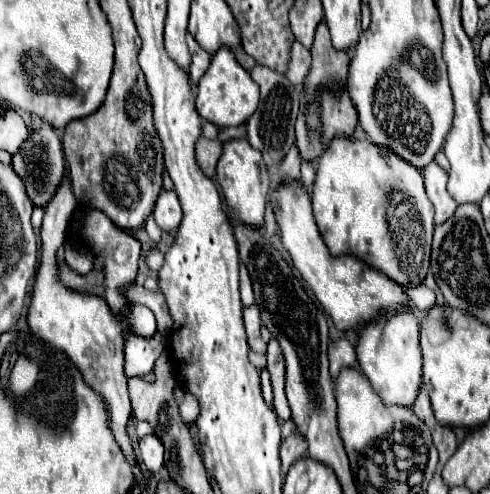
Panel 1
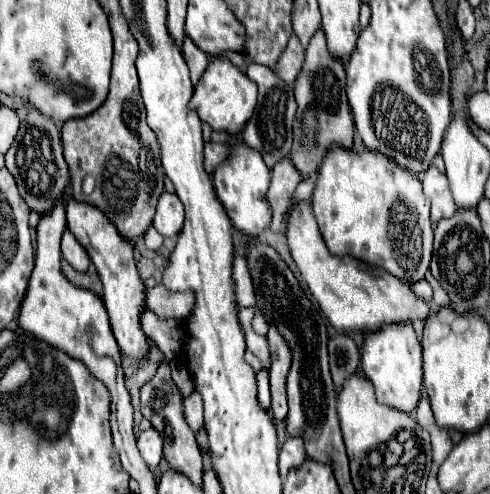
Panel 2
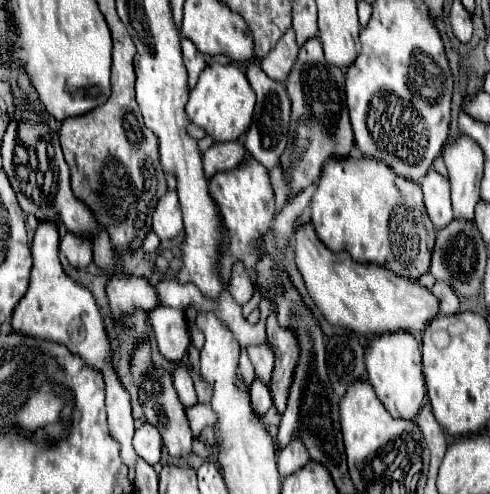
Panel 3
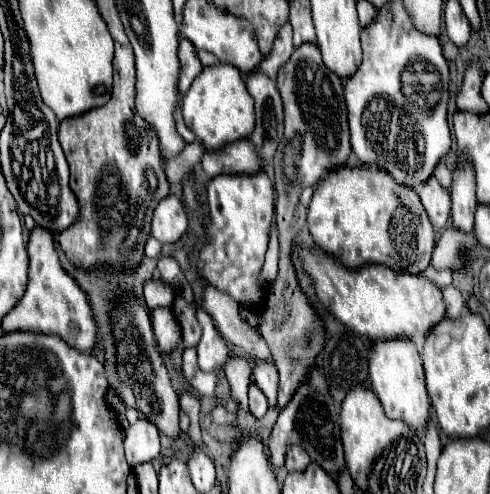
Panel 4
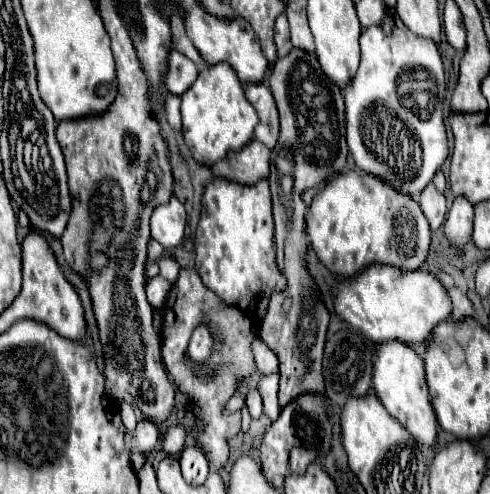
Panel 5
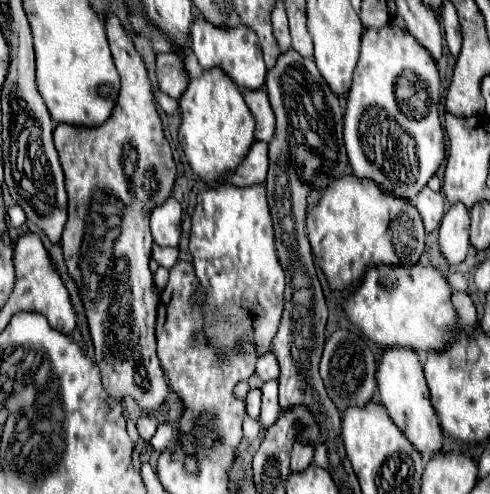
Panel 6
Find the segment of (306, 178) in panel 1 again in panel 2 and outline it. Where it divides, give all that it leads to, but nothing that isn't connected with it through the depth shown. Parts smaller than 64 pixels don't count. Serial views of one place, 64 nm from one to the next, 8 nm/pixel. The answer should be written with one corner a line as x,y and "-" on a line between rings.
314,178
310,180
302,180
294,192
294,200
300,200
300,202
310,202
310,196
312,196
312,190
314,190

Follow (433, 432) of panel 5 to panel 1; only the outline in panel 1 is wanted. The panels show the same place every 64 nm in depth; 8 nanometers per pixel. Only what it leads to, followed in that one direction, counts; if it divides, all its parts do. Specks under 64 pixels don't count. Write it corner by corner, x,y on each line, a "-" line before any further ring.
400,310
386,318
378,318
374,324
366,324
360,342
356,346
358,368
372,382
376,394
384,404
396,404
410,408
422,386
422,354
418,344
420,328
410,310

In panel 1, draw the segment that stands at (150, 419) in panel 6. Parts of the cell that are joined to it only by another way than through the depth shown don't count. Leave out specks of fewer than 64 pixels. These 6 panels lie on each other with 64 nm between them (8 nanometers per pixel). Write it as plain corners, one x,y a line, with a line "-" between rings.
148,434
138,440
140,444
140,460
148,468
148,472
158,472
164,464
164,446
156,434

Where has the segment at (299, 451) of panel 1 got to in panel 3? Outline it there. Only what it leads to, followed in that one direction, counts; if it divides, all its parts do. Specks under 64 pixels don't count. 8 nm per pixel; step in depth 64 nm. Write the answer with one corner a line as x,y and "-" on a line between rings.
292,440
286,448
282,448
278,452
278,472
282,478
286,478
292,472
300,470
308,460
310,460
310,456
308,456
308,450
304,448
304,444
300,444
300,440

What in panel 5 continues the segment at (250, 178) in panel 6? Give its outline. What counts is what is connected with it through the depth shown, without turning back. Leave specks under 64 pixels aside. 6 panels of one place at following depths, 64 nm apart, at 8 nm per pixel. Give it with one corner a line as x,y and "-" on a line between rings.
258,140
248,142
240,152
230,152
226,160
212,166
212,174
238,184
256,184
268,178
270,172
270,150

